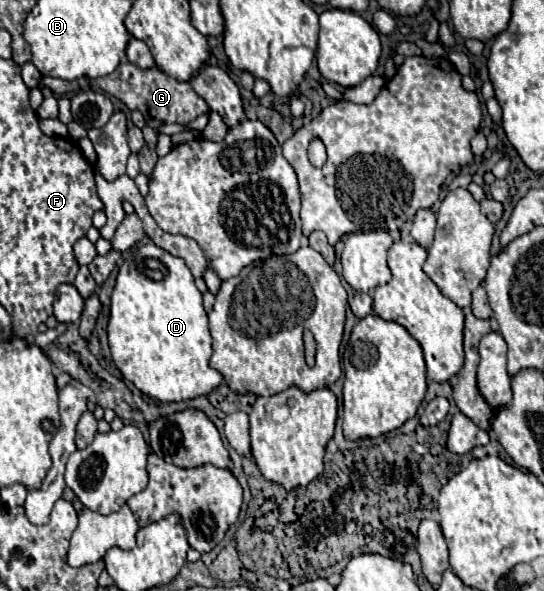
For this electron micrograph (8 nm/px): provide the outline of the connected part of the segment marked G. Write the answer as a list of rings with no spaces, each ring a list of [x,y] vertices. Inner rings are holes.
[[[122,62],[112,74],[106,76],[106,80],[104,80],[104,76],[94,78],[94,80],[80,78],[80,90],[86,90],[88,86],[94,90],[106,92],[108,96],[114,96],[120,102],[124,102],[130,110],[140,110],[144,116],[156,118],[164,124],[174,124],[174,122],[186,124],[208,110],[208,104],[192,90],[192,86],[188,82],[180,82],[180,80],[164,74],[158,66],[140,70],[138,66],[132,66],[132,62]]]

